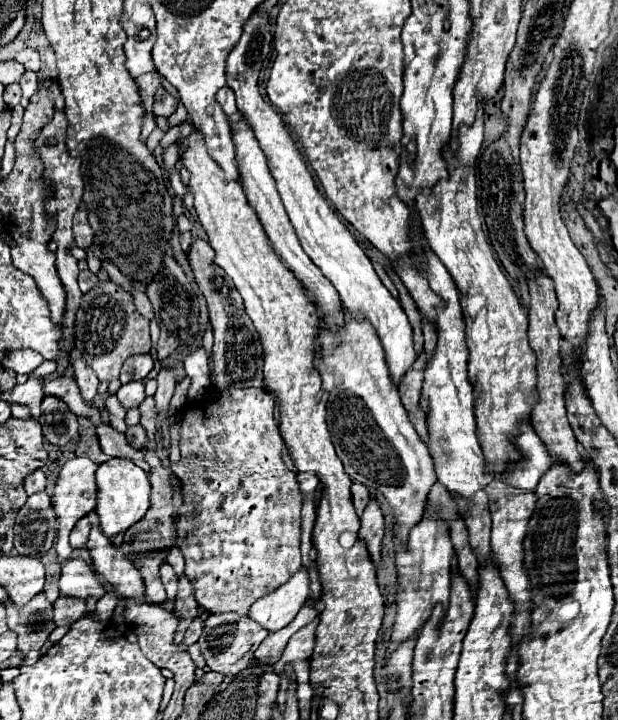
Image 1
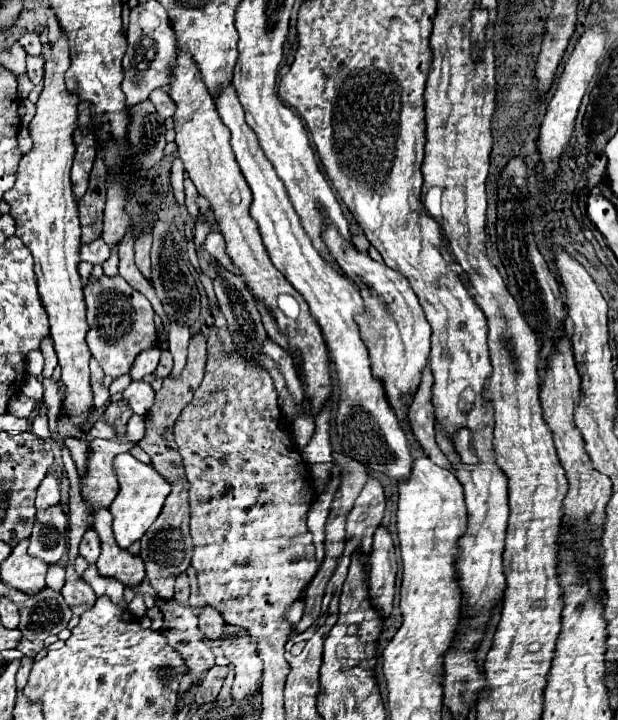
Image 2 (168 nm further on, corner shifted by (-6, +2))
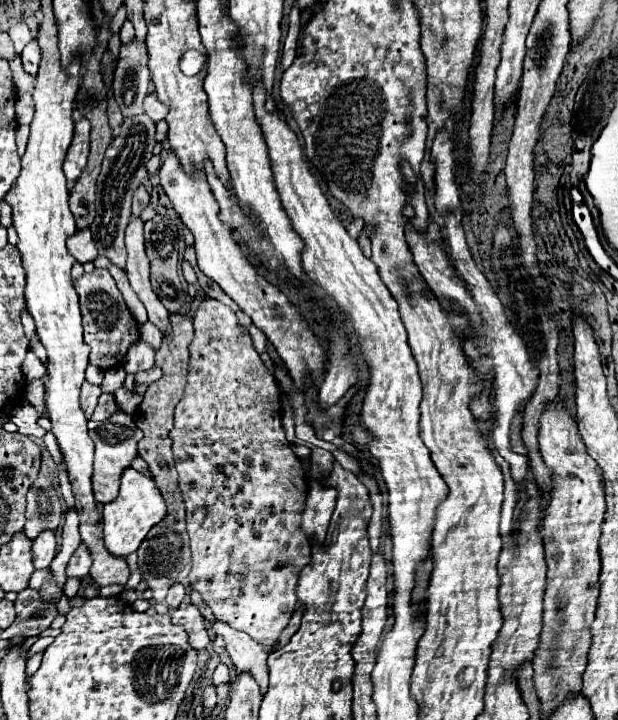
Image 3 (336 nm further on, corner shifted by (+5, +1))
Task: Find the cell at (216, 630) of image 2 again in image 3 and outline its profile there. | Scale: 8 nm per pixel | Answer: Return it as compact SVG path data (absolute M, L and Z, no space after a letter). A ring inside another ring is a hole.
M215 621L211 625L211 631L217 637L223 637L225 641L225 651L229 653L233 665L237 671L247 671L255 677L255 681L259 683L261 691L265 693L267 689L267 653L261 653L261 647L255 641L249 641L249 637L245 637L245 633L231 629L229 625Z

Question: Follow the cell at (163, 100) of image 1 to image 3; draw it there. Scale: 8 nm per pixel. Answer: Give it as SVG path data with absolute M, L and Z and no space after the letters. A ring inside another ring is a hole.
M147 95L147 97L145 97L145 101L143 101L143 109L145 109L145 113L147 113L153 121L161 121L161 119L165 119L165 113L167 113L165 105L163 105L155 95Z

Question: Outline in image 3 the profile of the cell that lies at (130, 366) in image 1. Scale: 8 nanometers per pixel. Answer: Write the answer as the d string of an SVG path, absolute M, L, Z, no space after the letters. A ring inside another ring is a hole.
M137 341L137 345L129 347L129 353L125 355L125 361L123 361L123 369L135 375L139 371L153 367L153 363L155 363L155 351L145 341Z

